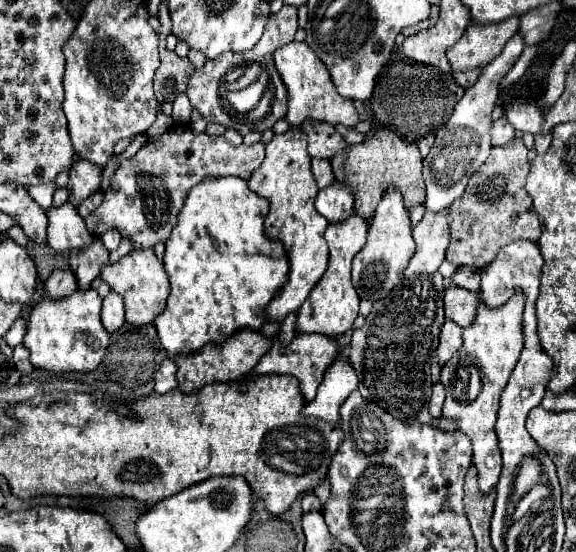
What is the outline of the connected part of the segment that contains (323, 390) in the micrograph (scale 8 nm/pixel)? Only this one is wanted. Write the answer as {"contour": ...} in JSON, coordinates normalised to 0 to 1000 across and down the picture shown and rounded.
{"contour":[[[590,647],[569,665],[549,723],[528,737],[528,752],[542,752],[569,766],[583,766],[590,759],[590,734],[622,701],[622,683],[604,661],[604,650]]]}

